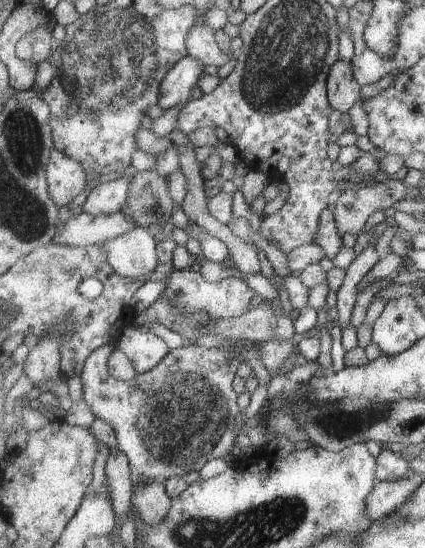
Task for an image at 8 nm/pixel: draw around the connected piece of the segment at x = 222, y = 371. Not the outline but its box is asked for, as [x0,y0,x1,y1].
[80,343,242,487]

